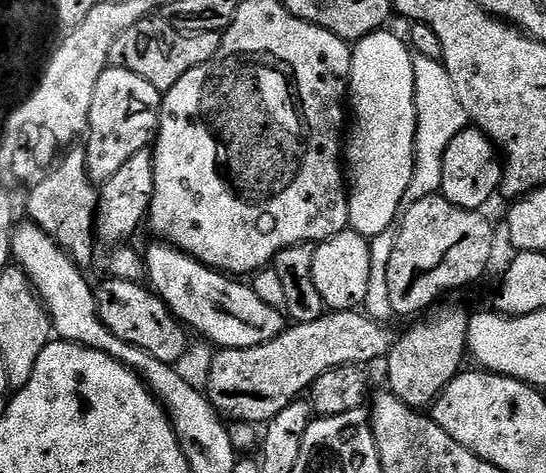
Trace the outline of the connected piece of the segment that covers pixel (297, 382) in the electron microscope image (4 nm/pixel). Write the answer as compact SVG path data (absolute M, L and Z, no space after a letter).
M328 310L318 322L292 324L285 327L278 338L262 342L262 346L221 348L208 368L208 401L225 421L267 425L274 414L290 406L290 402L301 399L326 370L344 364L368 366L371 360L383 361L397 337L397 333L388 327L387 323L374 320L360 310Z

